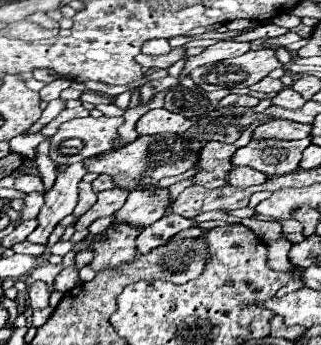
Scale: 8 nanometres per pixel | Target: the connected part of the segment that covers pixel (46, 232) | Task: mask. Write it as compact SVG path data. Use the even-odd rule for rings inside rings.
M73 163L67 167L65 173L57 175L55 185L47 191L45 195L45 205L37 216L37 228L27 237L27 241L31 243L39 243L39 245L47 245L51 231L55 229L55 225L65 217L71 215L77 201L79 201L79 189L77 183L87 175L85 171L85 163Z

